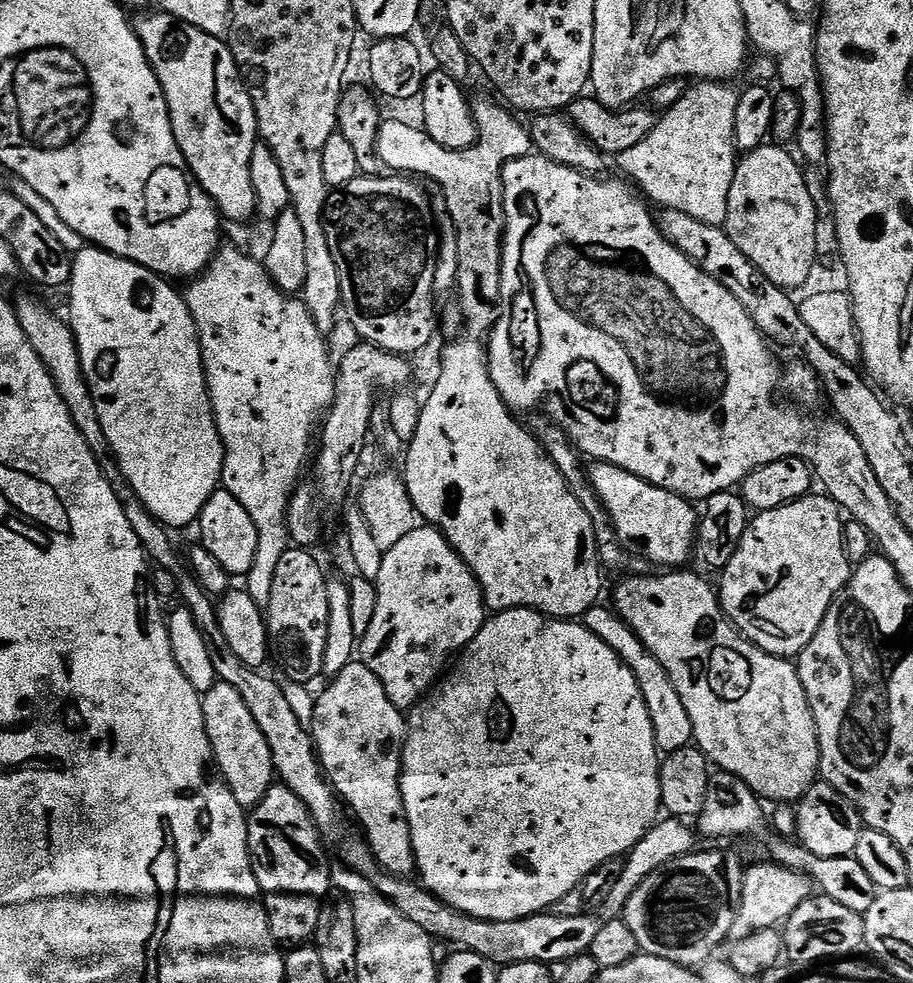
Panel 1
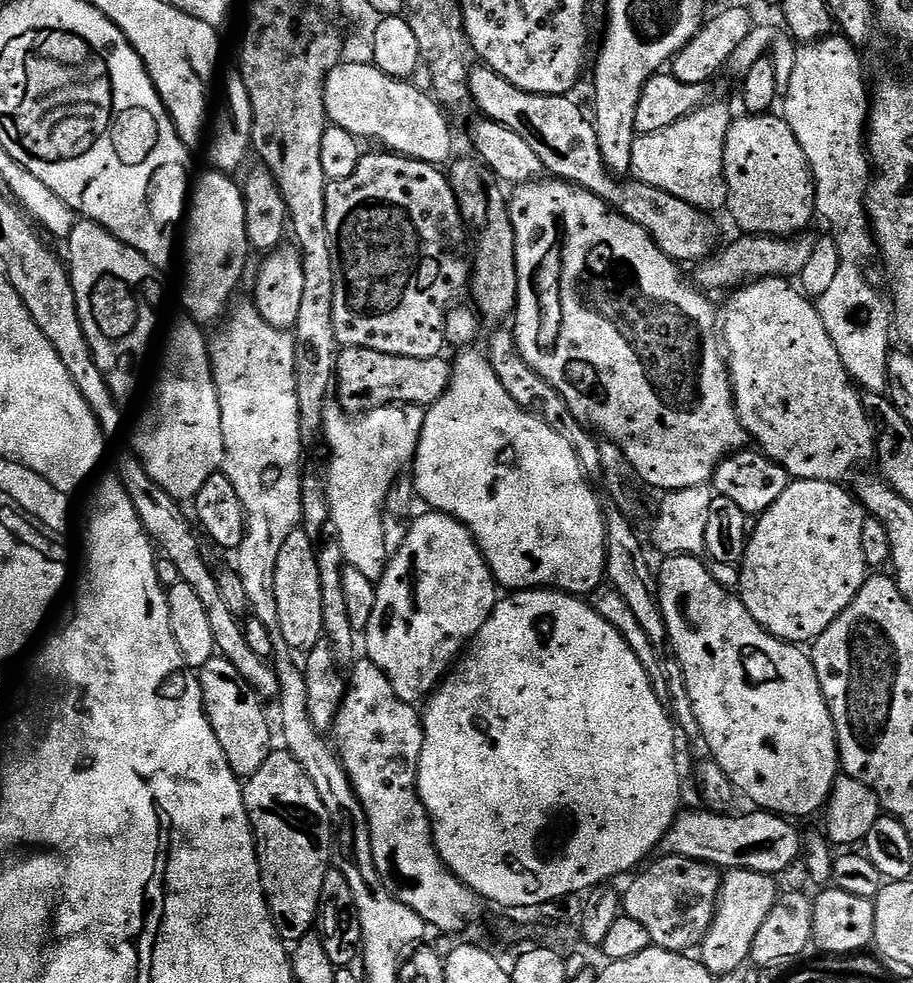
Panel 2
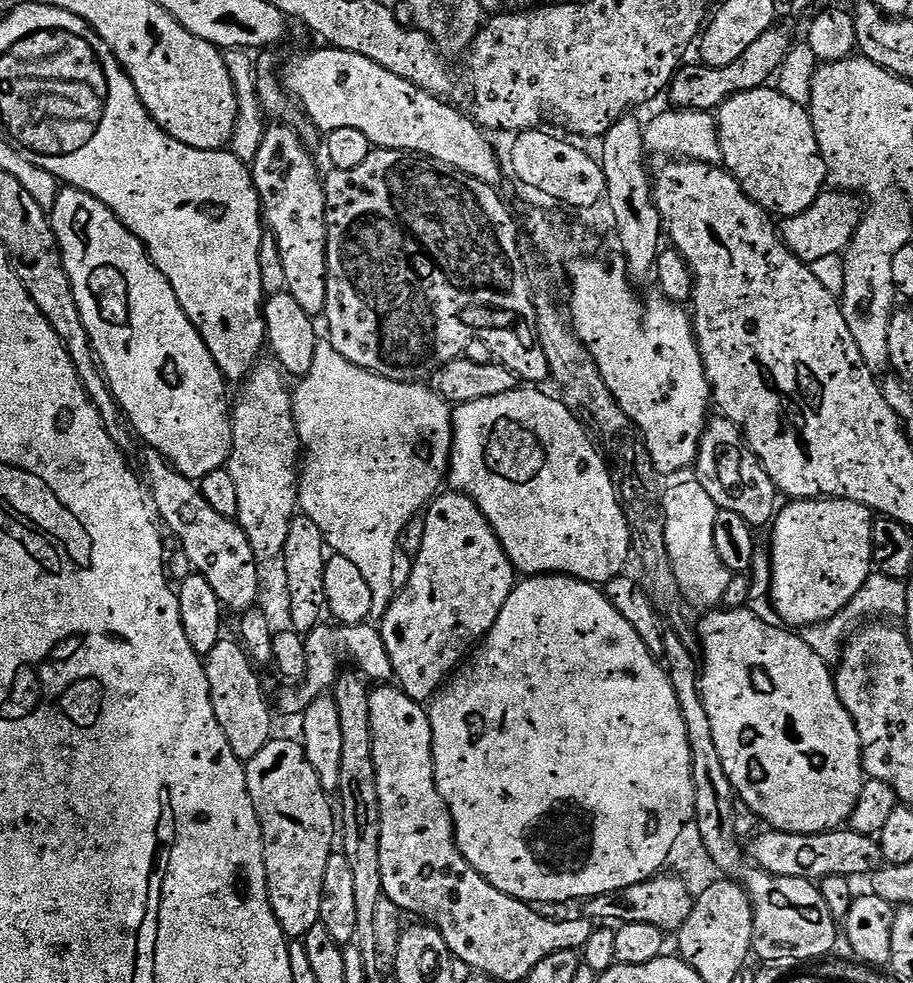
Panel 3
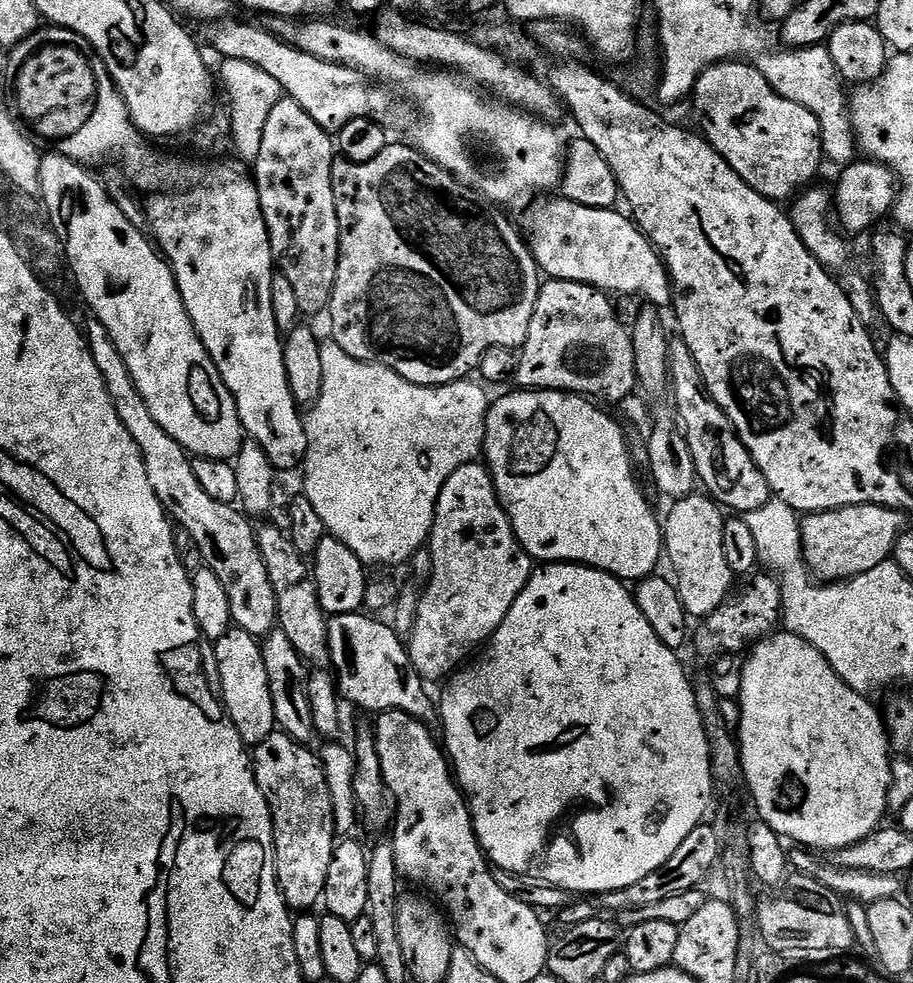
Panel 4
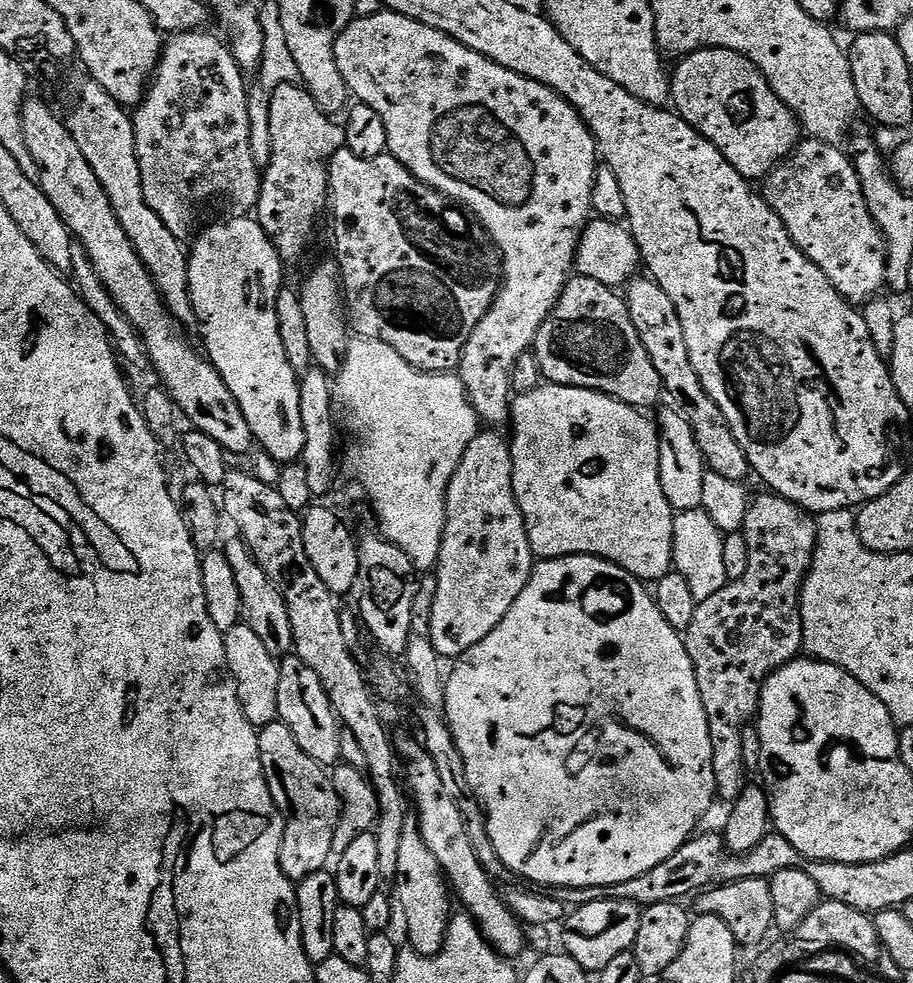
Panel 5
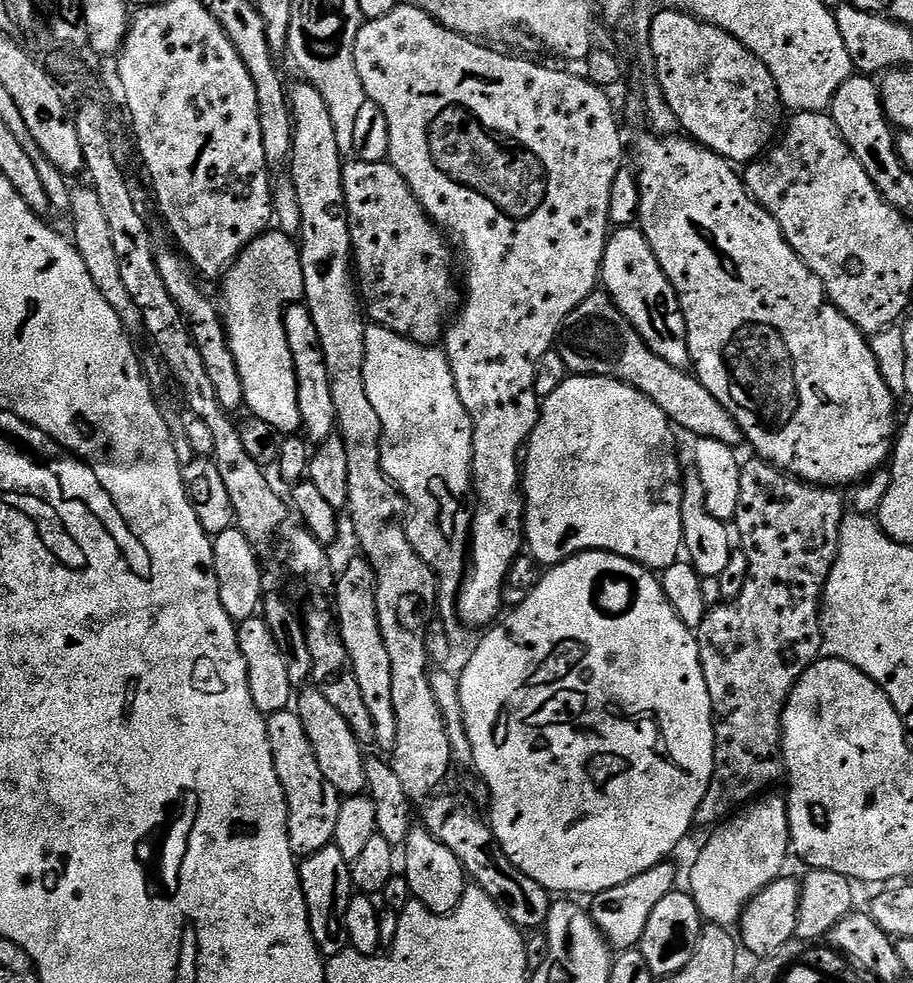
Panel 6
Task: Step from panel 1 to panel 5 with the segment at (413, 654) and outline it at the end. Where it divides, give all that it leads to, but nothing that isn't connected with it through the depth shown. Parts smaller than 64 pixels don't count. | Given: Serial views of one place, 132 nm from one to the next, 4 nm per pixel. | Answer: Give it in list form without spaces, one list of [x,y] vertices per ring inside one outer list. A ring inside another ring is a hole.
[[[482,430],[466,446],[466,454],[450,478],[446,494],[446,526],[442,534],[440,557],[434,569],[438,582],[438,594],[434,610],[430,614],[430,638],[434,650],[449,658],[459,658],[466,650],[478,646],[502,618],[506,610],[514,606],[514,598],[526,590],[534,567],[532,547],[526,534],[524,515],[514,494],[514,474],[512,473],[512,445],[507,435]]]

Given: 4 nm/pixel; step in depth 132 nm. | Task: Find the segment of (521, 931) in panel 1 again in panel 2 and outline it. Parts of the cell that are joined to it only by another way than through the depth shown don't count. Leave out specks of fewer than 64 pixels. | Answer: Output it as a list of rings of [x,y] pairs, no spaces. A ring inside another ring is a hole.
[[[688,810],[681,811],[677,816],[676,821],[670,826],[670,830],[664,835],[664,842],[662,845],[663,851],[670,856],[681,856],[687,860],[699,860],[702,864],[710,864],[717,870],[727,870],[733,868],[734,870],[750,870],[751,872],[757,872],[758,874],[766,874],[767,876],[776,878],[779,877],[779,872],[784,872],[792,863],[799,861],[802,856],[802,836],[796,833],[795,823],[789,822],[785,817],[775,815],[771,812],[765,812],[763,810],[752,810],[749,816],[734,816],[735,814],[720,815],[716,812],[709,810],[701,810],[702,812],[688,812]]]

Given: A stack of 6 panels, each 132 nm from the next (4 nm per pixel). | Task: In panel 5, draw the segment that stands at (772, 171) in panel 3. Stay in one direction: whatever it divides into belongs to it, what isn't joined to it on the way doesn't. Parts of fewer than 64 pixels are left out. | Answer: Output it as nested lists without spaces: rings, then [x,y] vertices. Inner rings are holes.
[[[703,48],[689,56],[679,57],[677,64],[680,65],[676,73],[673,71],[670,76],[670,100],[673,105],[676,103],[675,111],[691,128],[697,128],[745,180],[763,181],[786,157],[792,155],[802,139],[802,125],[796,113],[784,105],[778,94],[774,94],[770,82],[766,82],[762,70],[758,70],[750,58],[725,48]]]

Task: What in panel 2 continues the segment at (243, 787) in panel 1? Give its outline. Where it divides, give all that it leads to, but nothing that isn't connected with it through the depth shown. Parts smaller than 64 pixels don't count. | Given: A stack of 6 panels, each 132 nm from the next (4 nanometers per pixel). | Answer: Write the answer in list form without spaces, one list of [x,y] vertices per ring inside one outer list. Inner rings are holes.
[[[213,658],[210,662],[206,662],[204,668],[199,669],[198,675],[204,699],[204,709],[208,715],[210,726],[218,738],[218,746],[222,746],[222,750],[226,754],[226,762],[230,762],[236,776],[247,778],[254,775],[262,766],[262,762],[266,762],[268,753],[274,748],[272,732],[268,729],[268,716],[264,713],[263,707],[265,705],[257,696],[255,689],[248,684],[246,678],[226,659]]]

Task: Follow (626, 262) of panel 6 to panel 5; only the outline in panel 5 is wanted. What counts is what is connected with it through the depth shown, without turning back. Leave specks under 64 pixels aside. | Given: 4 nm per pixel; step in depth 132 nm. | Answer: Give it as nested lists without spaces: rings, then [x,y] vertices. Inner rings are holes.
[[[633,279],[627,285],[628,313],[642,338],[642,346],[646,346],[646,354],[650,354],[650,362],[654,362],[654,370],[658,370],[658,378],[662,378],[665,393],[669,397],[672,395],[671,403],[690,422],[694,438],[704,455],[705,465],[711,471],[722,474],[722,478],[747,481],[747,476],[750,476],[748,456],[742,446],[738,446],[726,422],[726,414],[718,410],[718,402],[706,394],[706,386],[702,386],[702,378],[698,378],[694,362],[690,362],[690,350],[686,350],[686,334],[682,334],[682,318],[678,318],[678,310],[674,310],[670,294],[666,294],[666,290],[662,290],[662,286],[658,286],[655,280],[640,279]]]

